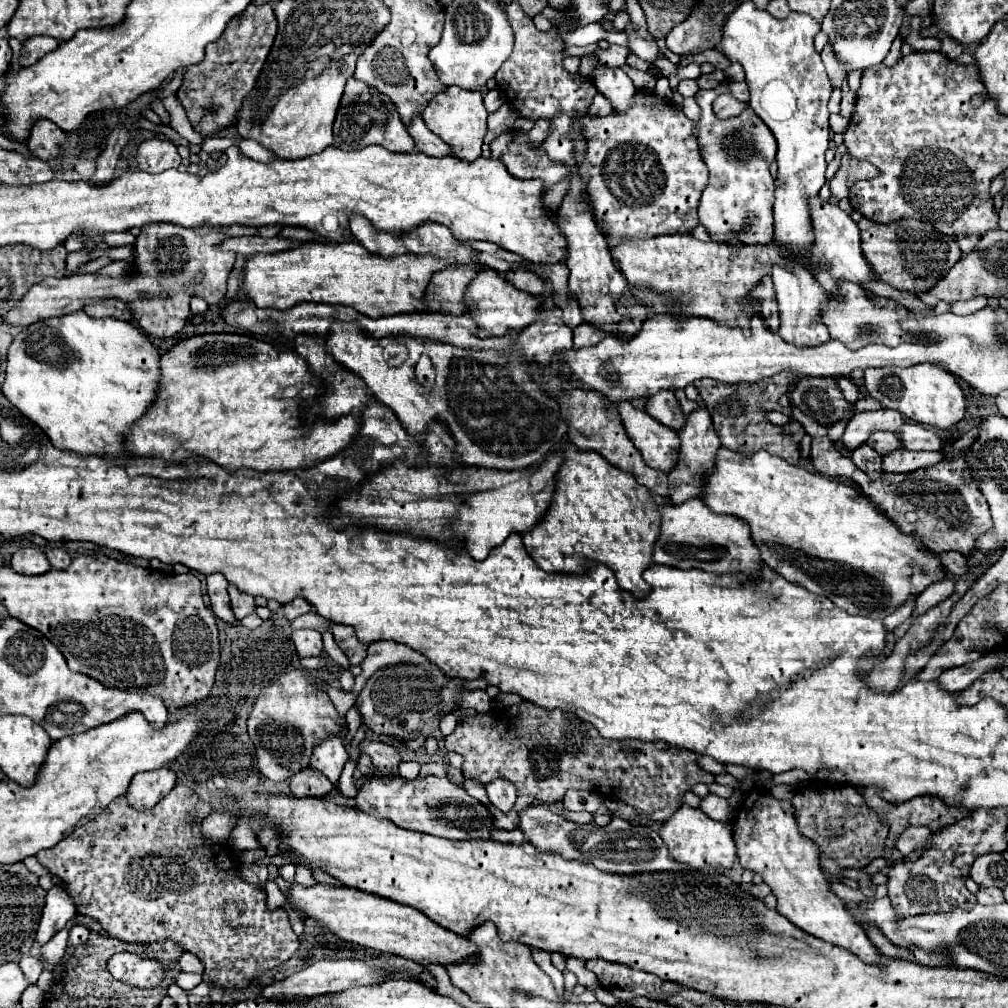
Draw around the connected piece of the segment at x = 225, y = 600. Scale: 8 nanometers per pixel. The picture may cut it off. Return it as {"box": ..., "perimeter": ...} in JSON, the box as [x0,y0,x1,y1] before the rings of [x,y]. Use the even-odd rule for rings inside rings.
{"box":[206,573,238,625],"perimeter":[[[220,573],[208,575],[206,583],[208,583],[208,597],[210,597],[210,607],[212,607],[214,615],[228,625],[238,625],[238,621],[230,609],[230,597],[226,591],[228,581],[224,579],[224,575],[220,575]]]}

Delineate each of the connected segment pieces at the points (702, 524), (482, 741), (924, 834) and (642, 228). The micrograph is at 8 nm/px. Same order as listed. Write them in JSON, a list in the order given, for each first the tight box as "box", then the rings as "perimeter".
[{"box":[654,499,764,573],"perimeter":[[[690,499],[682,505],[662,505],[662,531],[654,547],[654,561],[676,569],[702,569],[710,573],[758,573],[764,561],[754,541],[750,541],[750,525],[730,515],[710,513],[702,499]]]},{"box":[444,701,714,821],"perimeter":[[[522,701],[506,711],[486,713],[476,717],[466,717],[464,723],[456,727],[452,735],[444,739],[446,751],[456,751],[464,757],[462,775],[464,779],[476,779],[482,785],[502,777],[514,783],[518,789],[514,809],[526,809],[526,805],[534,803],[558,803],[564,799],[568,789],[588,789],[606,799],[620,799],[634,807],[638,813],[646,815],[650,821],[666,821],[670,819],[676,809],[682,805],[682,797],[694,783],[712,783],[714,775],[706,773],[698,767],[698,755],[688,749],[670,747],[664,741],[640,741],[640,739],[626,739],[626,741],[612,741],[604,739],[590,723],[578,719],[566,711],[548,711],[530,701]]]},{"box":[896,827,932,855],"perimeter":[[[906,827],[906,831],[896,841],[896,849],[902,855],[910,855],[916,847],[926,849],[926,841],[930,839],[930,835],[932,831],[926,827]]]},{"box":[582,91,708,247],"perimeter":[[[638,91],[634,105],[626,113],[610,113],[606,117],[590,117],[582,113],[582,137],[586,137],[586,157],[582,157],[582,173],[586,173],[586,189],[594,203],[594,213],[606,225],[606,241],[610,247],[620,239],[646,239],[662,233],[690,233],[698,227],[698,201],[708,183],[708,169],[700,157],[698,139],[694,137],[694,121],[690,121],[674,105],[660,101],[648,91]]]}]

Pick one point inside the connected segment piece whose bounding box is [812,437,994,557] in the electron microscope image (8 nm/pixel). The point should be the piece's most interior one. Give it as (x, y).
(942, 505)

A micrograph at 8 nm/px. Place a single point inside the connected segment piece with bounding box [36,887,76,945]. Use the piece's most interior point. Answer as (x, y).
(59, 909)

